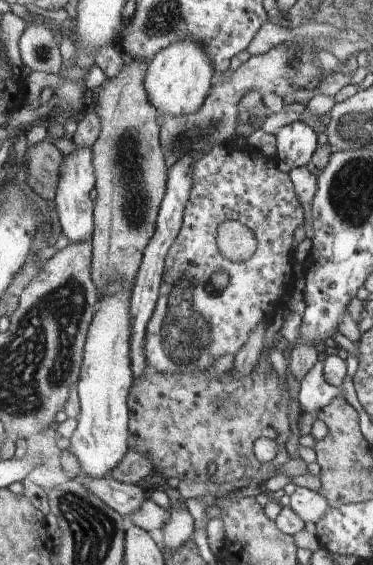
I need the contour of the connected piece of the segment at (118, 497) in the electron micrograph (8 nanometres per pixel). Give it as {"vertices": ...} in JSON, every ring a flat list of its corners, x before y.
{"vertices":[[82,472,76,478,105,504,123,516,132,516,142,507,145,500,145,491,138,484,124,483,111,475,95,478]]}

